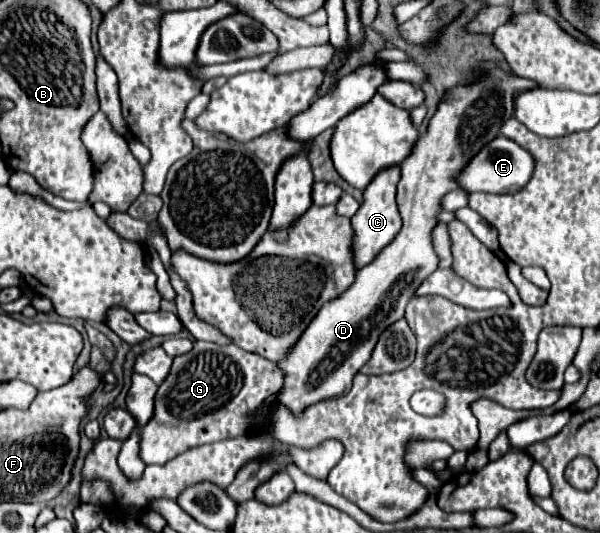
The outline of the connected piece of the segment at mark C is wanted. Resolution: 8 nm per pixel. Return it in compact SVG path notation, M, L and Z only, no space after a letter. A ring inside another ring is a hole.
M392 167L392 169L384 169L380 171L372 183L366 187L364 191L364 203L362 207L356 211L356 215L352 217L352 259L354 259L354 267L362 269L364 265L372 263L374 257L398 235L398 231L402 229L402 219L396 207L396 185L400 181L400 169Z

